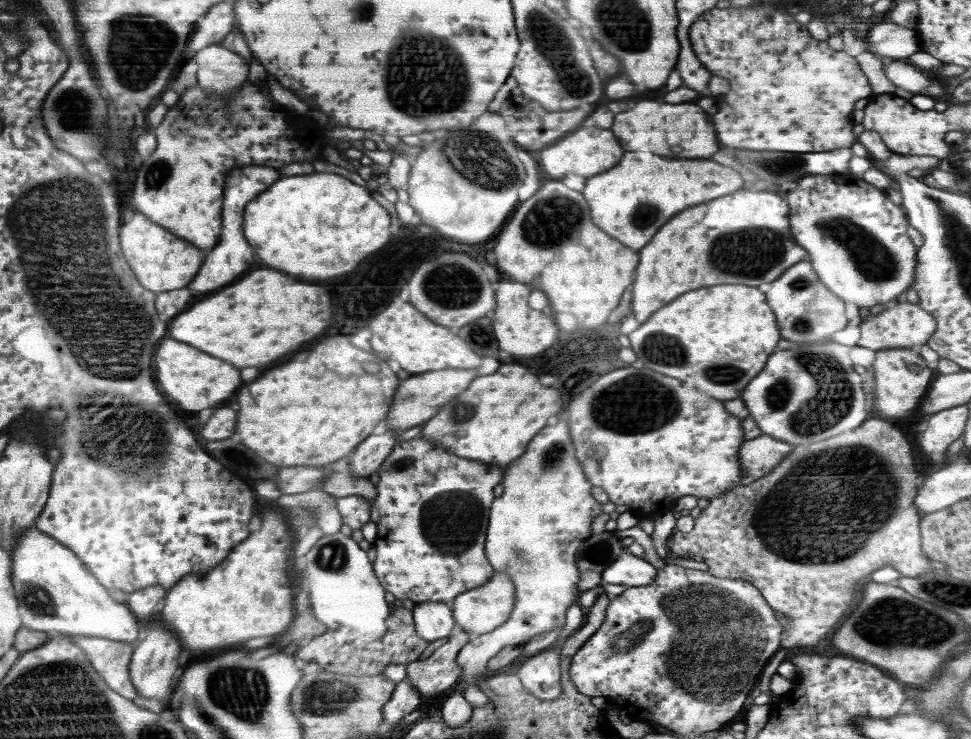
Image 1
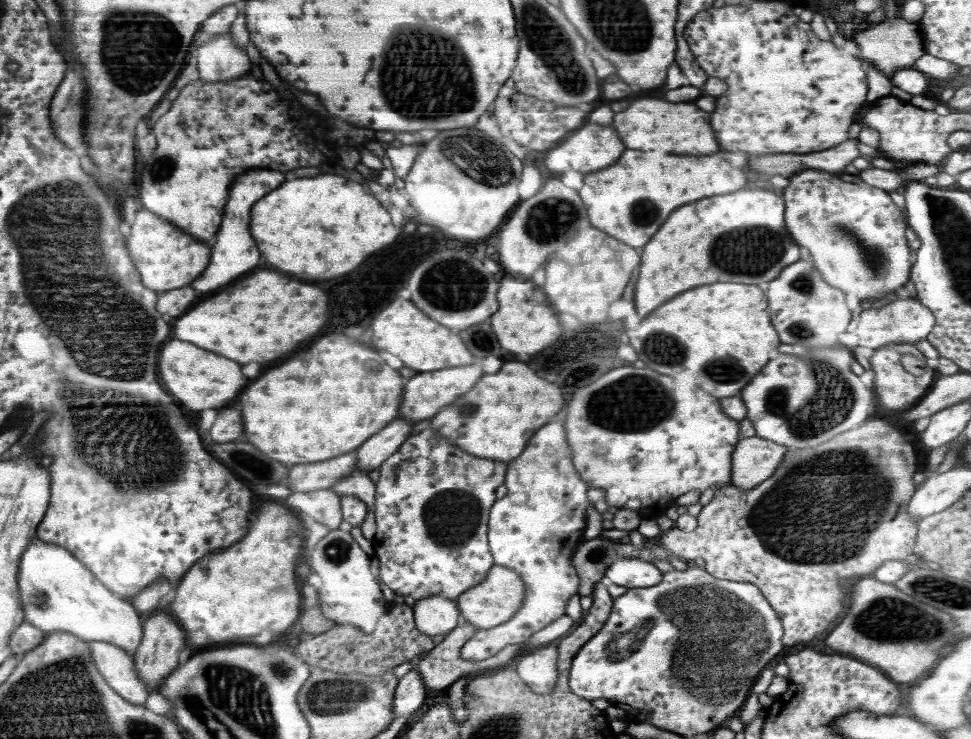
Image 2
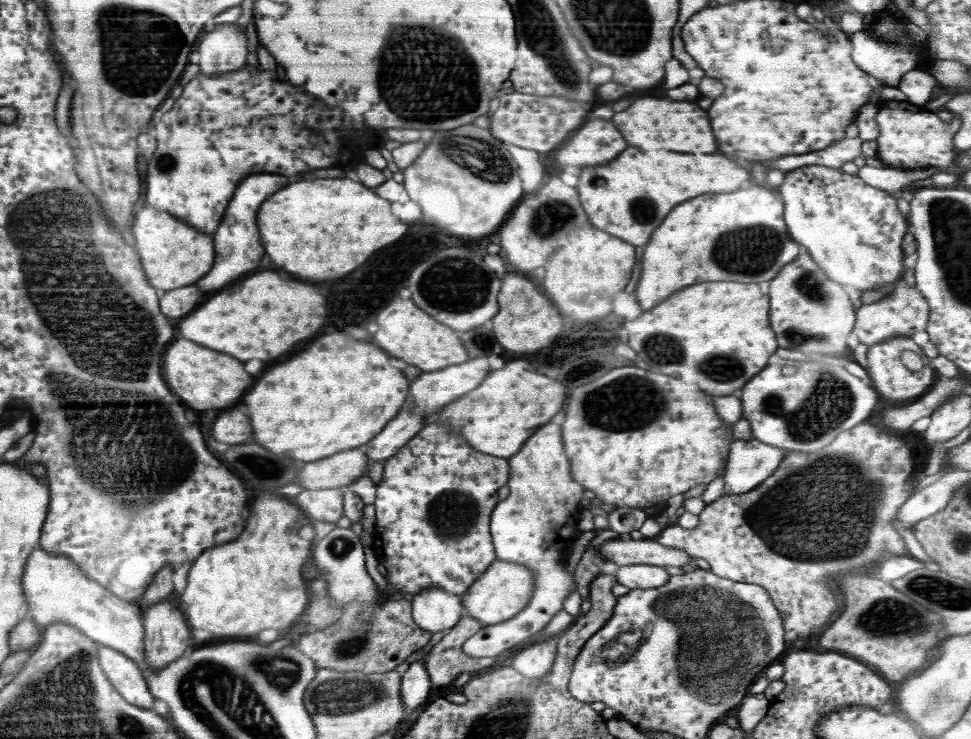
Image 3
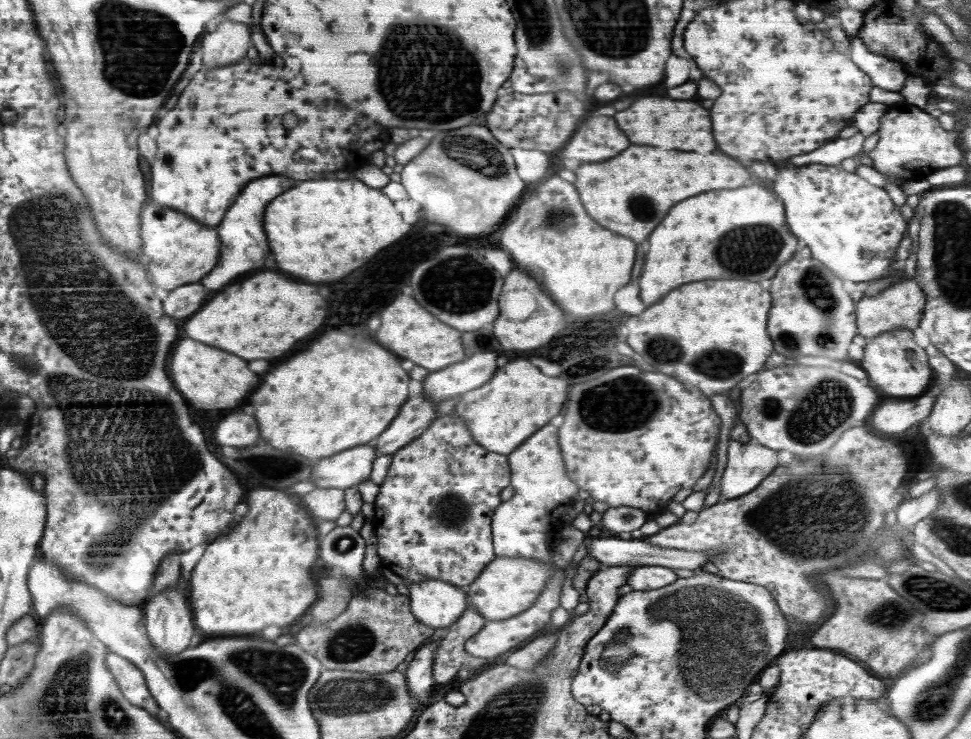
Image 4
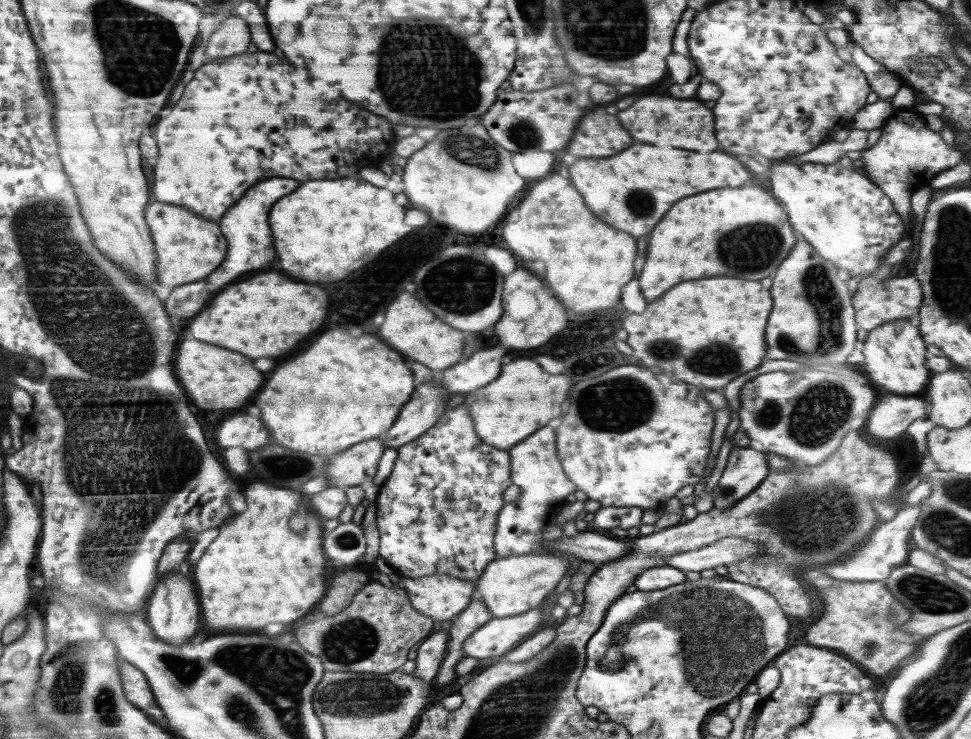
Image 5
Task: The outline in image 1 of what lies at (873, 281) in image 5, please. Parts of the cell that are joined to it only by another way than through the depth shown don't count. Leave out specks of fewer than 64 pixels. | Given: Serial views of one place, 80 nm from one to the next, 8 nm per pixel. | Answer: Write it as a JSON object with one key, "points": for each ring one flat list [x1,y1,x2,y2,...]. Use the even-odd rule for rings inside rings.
{"points":[[894,302,877,315,870,315,862,319,859,324,861,333,857,342,858,346,878,352,884,349,913,348,923,345,936,332,936,319,927,310,922,310,920,305,910,302]]}

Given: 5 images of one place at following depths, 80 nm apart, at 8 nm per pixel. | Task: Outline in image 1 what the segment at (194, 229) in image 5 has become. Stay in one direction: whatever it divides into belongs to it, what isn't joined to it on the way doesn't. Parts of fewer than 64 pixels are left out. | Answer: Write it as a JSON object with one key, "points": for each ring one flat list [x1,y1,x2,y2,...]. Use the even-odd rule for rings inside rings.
{"points":[[132,212,131,220,124,223,120,228,120,240,123,246,123,255,128,264,135,271,136,276,140,274,140,282,148,286,148,290,160,293,176,288,184,288,192,282,196,272,200,270,200,264,204,260,204,254,200,252,200,247,191,242,184,242,178,235,172,234,166,227,152,222,141,212]]}

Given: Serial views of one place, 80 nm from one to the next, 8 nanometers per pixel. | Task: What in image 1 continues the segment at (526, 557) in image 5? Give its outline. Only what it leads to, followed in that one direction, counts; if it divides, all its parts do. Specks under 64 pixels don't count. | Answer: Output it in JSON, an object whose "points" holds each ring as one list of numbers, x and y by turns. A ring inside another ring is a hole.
{"points":[[495,572,484,586,467,590,453,598,450,602,452,618,456,624,460,624,462,631,466,631,471,636,489,633,508,621,514,609,516,591,508,574]]}

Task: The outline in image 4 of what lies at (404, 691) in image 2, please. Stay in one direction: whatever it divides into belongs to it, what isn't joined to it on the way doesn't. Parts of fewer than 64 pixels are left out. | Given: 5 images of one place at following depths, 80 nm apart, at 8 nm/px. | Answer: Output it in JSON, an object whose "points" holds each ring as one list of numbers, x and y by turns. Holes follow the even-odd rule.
{"points":[[428,643,415,651,415,657,405,670,406,686,410,694,423,706,427,693,436,684,433,679,433,664,437,654,437,643]]}

